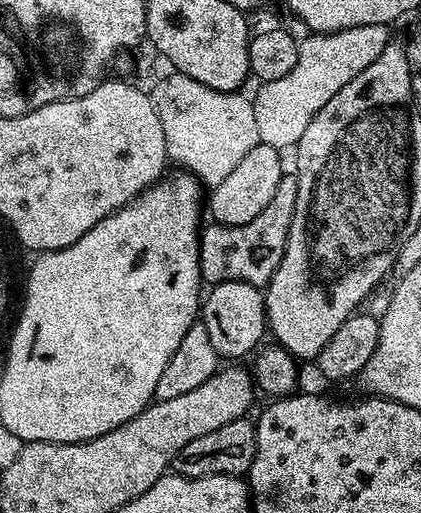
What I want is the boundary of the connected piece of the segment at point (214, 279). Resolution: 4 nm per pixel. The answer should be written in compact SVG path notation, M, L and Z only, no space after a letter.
M286 171L280 179L280 187L276 187L276 195L272 195L272 203L268 203L268 207L264 207L264 211L260 211L252 223L207 224L201 230L198 242L203 282L210 287L229 281L243 281L259 287L269 285L276 267L280 267L280 259L288 243L288 231L296 211L297 198L298 178L293 172Z

